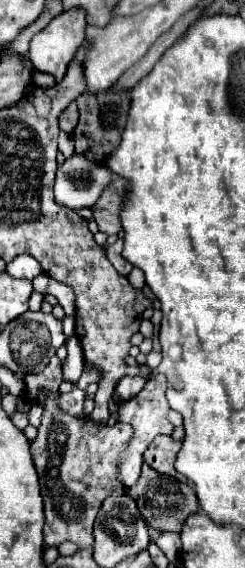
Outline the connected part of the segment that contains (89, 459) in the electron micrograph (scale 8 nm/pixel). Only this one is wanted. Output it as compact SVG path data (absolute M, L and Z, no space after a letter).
M40 393L40 405L46 409L42 425L38 427L38 437L32 441L30 451L40 475L40 489L44 497L44 543L58 547L64 541L72 541L80 549L92 547L92 525L102 501L110 495L124 495L124 485L118 481L118 459L120 453L128 449L132 425L118 421L110 427L106 423L92 423L90 419L76 419L62 413L48 393Z

